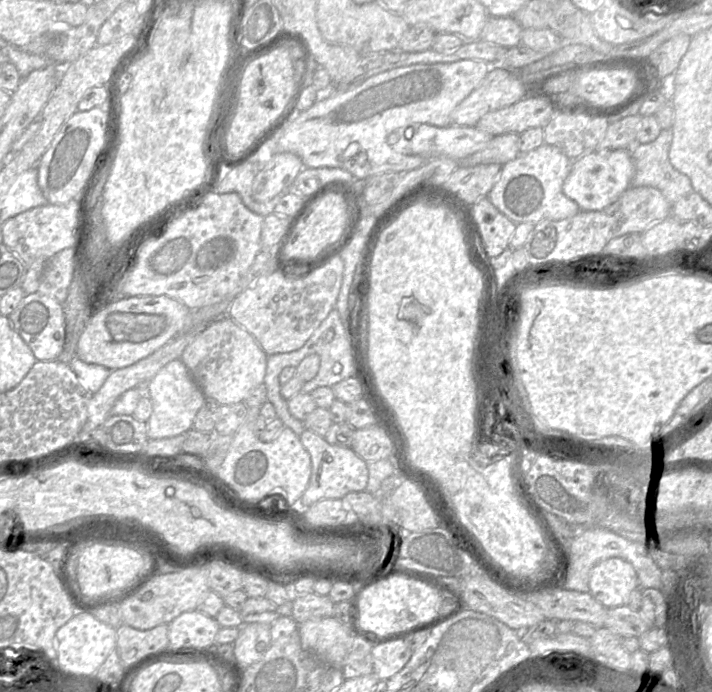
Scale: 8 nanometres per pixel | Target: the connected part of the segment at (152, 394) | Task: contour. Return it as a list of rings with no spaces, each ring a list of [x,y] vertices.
[[[180,359],[169,362],[146,384],[146,394],[152,402],[152,414],[146,422],[150,440],[175,437],[191,430],[196,414],[205,401],[203,392]]]

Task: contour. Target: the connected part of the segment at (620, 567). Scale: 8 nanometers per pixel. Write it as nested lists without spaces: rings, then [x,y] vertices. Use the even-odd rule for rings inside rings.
[[[612,557],[597,563],[590,570],[589,593],[607,609],[626,605],[636,588],[636,571],[624,559]]]

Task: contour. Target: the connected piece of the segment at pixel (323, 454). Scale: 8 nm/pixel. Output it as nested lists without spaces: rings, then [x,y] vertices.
[[[305,429],[299,438],[311,458],[310,480],[301,497],[304,506],[311,506],[322,499],[342,499],[350,492],[365,491],[368,482],[367,462],[351,447],[333,446],[323,436],[308,429]]]

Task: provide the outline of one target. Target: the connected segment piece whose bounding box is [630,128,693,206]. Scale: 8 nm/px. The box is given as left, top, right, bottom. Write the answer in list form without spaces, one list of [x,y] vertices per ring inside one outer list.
[[[672,128],[664,129],[661,131],[656,140],[647,144],[638,143],[636,136],[635,145],[630,149],[631,158],[635,165],[635,174],[634,177],[632,178],[632,183],[630,187],[648,186],[656,188],[662,192],[662,194],[664,195],[664,197],[667,199],[667,201],[670,203],[671,206],[673,206],[675,202],[677,202],[683,196],[686,196],[693,192],[692,183],[689,177],[677,171],[670,163],[669,150],[672,143],[672,139],[673,139]]]

